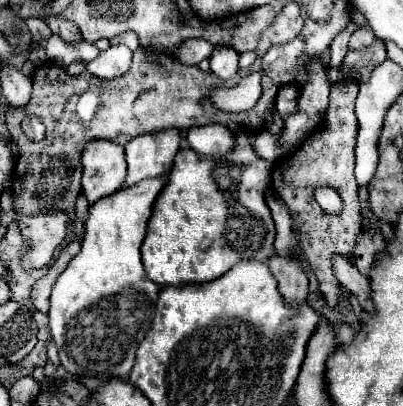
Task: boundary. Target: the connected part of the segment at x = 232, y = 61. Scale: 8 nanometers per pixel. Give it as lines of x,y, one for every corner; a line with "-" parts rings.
223,45
211,53
209,63
211,63
211,71
219,79
231,79
239,71
239,53
233,53
233,49

